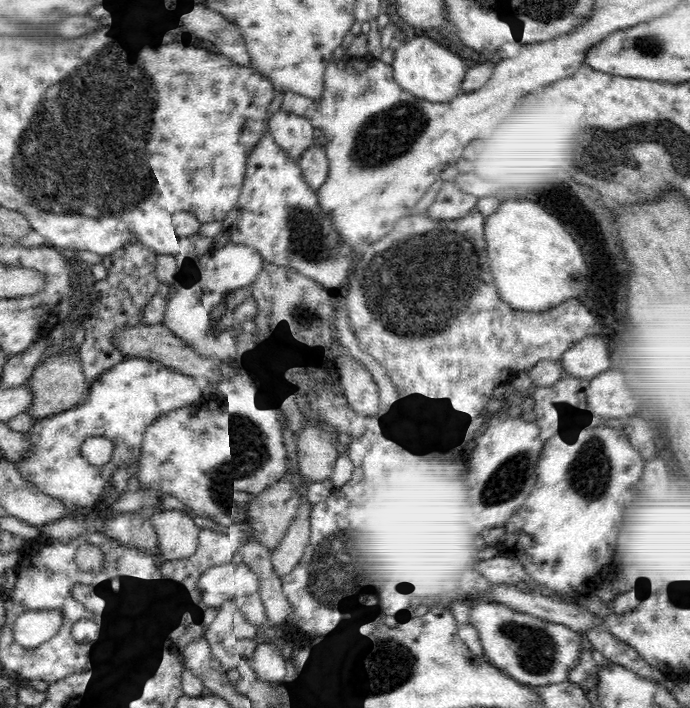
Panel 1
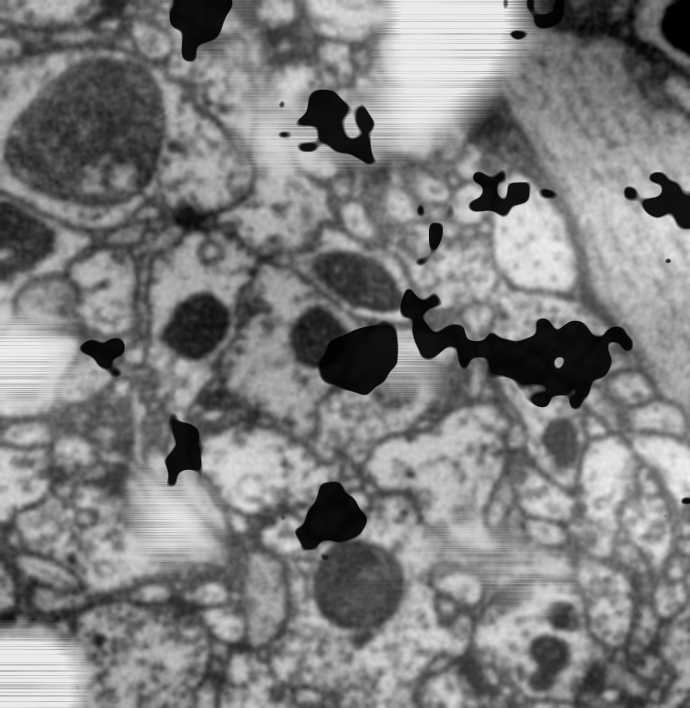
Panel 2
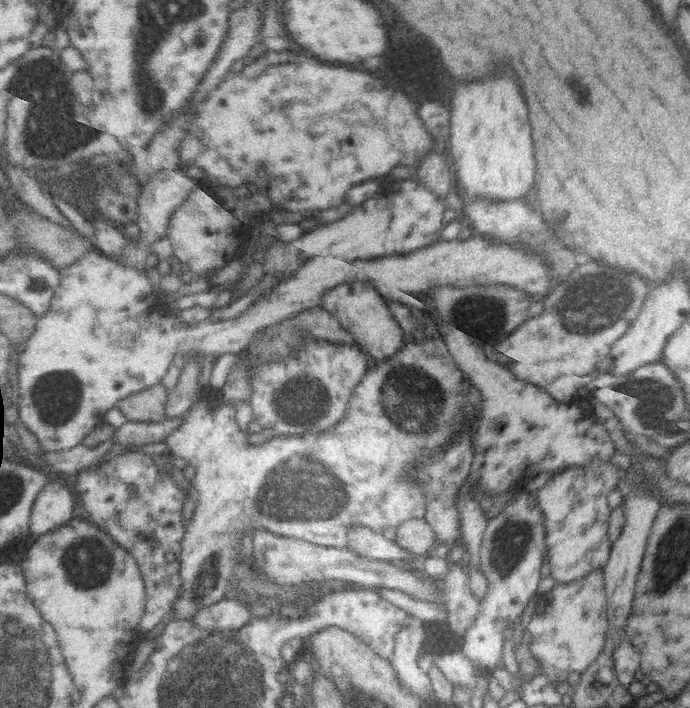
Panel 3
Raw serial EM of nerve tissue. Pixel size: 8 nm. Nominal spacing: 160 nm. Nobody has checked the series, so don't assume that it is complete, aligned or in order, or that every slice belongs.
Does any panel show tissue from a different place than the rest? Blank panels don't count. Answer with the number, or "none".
none

